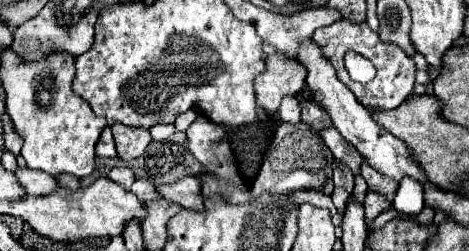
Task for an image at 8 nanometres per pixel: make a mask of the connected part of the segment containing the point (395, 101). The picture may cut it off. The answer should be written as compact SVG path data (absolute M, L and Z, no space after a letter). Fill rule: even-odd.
M341 19L333 25L317 29L313 33L313 43L319 45L323 57L335 65L337 77L353 91L353 95L357 97L357 101L363 107L373 109L373 111L377 111L377 109L395 109L413 93L413 85L415 85L415 63L413 63L413 59L409 55L405 55L405 51L399 45L391 45L391 43L381 41L377 33L371 33L367 23L353 23L353 21ZM347 51L355 51L355 53L367 57L375 65L377 75L375 75L373 81L369 81L369 85L355 83L349 77L349 73L345 69L345 63L343 63L343 57L345 57Z

